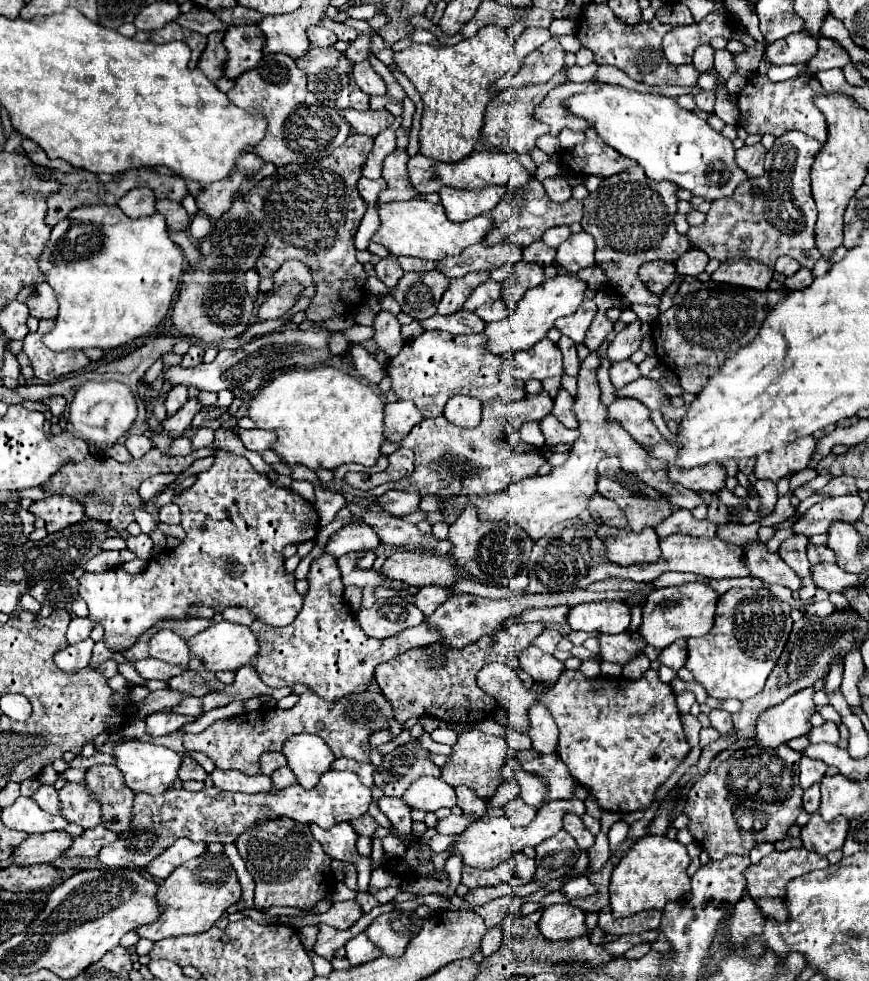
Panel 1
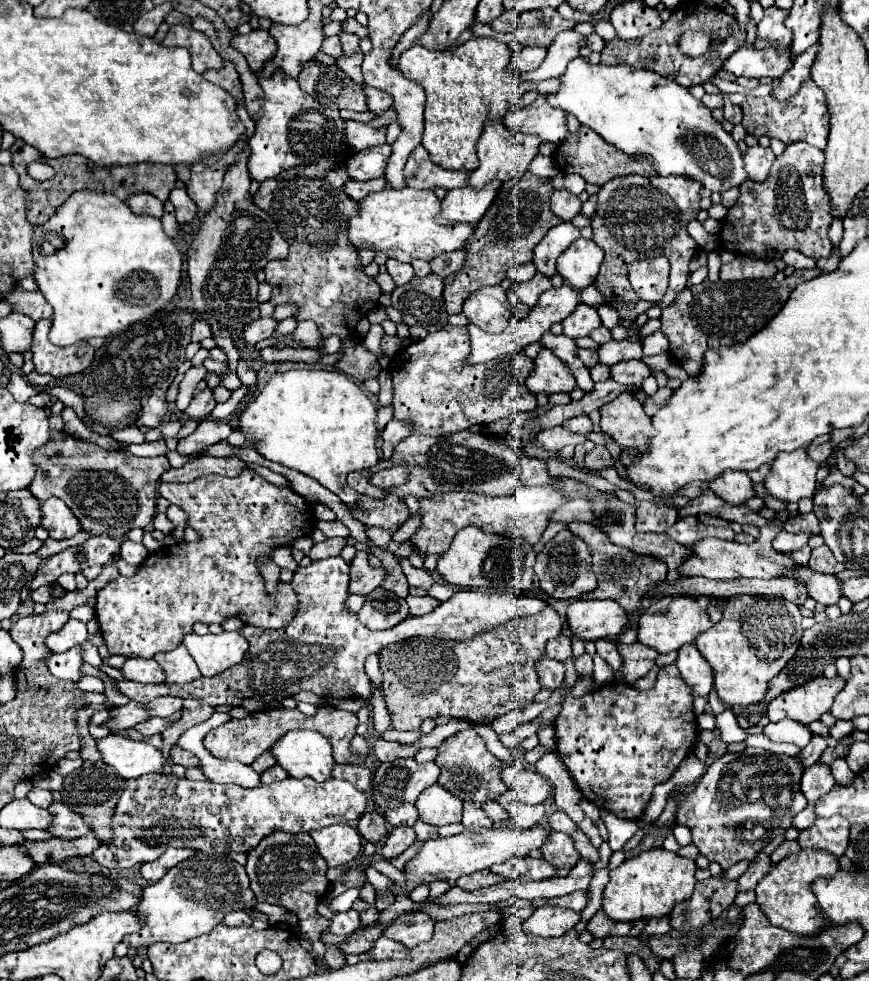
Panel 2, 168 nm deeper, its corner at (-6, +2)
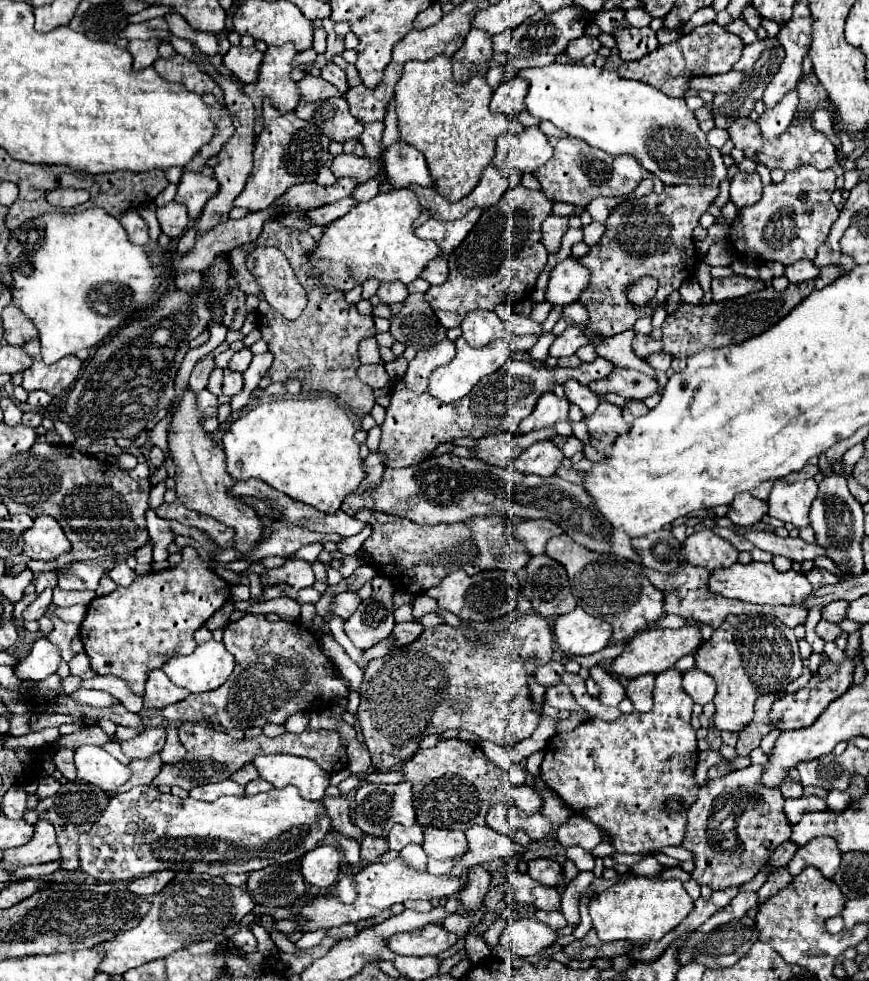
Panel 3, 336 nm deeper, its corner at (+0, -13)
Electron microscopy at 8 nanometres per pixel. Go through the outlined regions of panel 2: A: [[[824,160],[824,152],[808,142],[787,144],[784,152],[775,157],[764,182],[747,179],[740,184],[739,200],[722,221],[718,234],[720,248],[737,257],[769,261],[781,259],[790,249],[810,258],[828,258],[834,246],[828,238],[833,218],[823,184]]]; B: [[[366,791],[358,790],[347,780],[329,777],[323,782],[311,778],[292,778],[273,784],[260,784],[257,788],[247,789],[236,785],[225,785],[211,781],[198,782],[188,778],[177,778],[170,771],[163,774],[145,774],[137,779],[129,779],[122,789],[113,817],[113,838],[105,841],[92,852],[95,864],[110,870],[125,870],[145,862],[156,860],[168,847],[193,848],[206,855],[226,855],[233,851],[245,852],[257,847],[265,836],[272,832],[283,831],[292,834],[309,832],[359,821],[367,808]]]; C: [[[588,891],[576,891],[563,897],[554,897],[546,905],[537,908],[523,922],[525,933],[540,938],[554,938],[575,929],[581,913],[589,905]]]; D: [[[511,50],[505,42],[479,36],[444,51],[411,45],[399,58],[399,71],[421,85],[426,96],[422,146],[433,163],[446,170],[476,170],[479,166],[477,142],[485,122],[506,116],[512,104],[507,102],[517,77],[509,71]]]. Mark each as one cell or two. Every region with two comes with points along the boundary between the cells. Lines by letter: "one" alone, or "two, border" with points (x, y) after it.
A: one
B: one
C: two, border (550, 902), (575, 909), (579, 913)
D: one

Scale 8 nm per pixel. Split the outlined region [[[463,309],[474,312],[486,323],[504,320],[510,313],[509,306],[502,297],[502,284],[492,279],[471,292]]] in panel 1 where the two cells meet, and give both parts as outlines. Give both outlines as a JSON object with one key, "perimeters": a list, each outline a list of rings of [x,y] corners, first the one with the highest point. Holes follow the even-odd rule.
{"perimeters":[[[[489,279],[487,282],[483,282],[483,284],[477,286],[477,288],[471,292],[465,305],[463,305],[463,309],[468,312],[474,312],[479,306],[486,302],[495,301],[498,298],[502,298],[502,284]]],[[[503,297],[495,301],[486,302],[474,311],[474,314],[477,314],[477,317],[486,323],[504,320],[509,316],[509,313],[509,306]]]]}

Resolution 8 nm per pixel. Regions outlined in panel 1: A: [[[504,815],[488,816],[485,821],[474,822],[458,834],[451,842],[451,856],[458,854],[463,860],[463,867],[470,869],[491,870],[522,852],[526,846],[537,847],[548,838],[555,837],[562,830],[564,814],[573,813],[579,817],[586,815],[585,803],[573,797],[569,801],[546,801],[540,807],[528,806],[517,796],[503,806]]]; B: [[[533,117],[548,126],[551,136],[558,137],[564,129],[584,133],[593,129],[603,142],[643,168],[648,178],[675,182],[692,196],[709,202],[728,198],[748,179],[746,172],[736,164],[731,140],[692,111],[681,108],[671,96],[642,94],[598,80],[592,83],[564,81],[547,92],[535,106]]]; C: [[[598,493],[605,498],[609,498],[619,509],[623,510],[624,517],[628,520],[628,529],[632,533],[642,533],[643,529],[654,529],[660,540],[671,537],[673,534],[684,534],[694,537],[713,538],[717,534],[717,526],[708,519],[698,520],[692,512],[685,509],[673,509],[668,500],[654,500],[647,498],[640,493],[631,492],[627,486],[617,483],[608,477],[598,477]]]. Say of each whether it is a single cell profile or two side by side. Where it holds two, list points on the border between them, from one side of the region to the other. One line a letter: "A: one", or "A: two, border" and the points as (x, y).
A: two, border (538, 807), (536, 816), (528, 824), (522, 826), (514, 825), (503, 815)
B: two, border (588, 83), (584, 89), (567, 97), (561, 105), (576, 117), (581, 118), (590, 128)
C: two, border (674, 509), (664, 520), (654, 529)

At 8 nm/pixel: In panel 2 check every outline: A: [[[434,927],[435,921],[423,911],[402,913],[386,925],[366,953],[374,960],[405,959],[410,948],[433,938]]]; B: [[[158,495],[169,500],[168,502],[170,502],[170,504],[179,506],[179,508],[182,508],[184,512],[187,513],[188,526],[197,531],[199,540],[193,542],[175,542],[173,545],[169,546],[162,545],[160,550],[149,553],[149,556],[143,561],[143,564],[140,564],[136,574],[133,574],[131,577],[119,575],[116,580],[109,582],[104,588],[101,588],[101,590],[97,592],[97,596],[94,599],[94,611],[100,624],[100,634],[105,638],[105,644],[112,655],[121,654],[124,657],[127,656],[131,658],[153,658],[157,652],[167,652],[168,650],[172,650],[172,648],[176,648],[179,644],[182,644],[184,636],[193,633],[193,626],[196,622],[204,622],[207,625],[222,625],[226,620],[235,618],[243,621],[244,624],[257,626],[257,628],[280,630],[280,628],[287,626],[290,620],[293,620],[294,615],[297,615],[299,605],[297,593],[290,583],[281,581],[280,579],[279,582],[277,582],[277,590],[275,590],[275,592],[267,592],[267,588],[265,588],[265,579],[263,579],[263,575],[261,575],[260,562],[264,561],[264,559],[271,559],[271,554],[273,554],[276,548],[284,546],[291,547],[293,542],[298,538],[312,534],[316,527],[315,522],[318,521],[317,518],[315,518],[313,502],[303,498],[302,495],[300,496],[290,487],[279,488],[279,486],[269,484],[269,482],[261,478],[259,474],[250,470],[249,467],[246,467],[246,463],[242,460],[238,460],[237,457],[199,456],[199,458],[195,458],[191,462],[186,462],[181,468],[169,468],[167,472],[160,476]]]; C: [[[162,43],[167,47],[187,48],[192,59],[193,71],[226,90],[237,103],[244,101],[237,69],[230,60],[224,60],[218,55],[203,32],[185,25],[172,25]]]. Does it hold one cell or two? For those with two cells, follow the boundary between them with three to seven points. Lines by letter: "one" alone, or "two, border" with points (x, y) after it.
A: two, border (382, 935), (402, 943), (408, 949)
B: two, border (246, 467), (236, 475), (231, 476), (203, 474), (190, 481), (159, 483)
C: two, border (224, 60), (221, 67), (207, 69), (202, 75)

